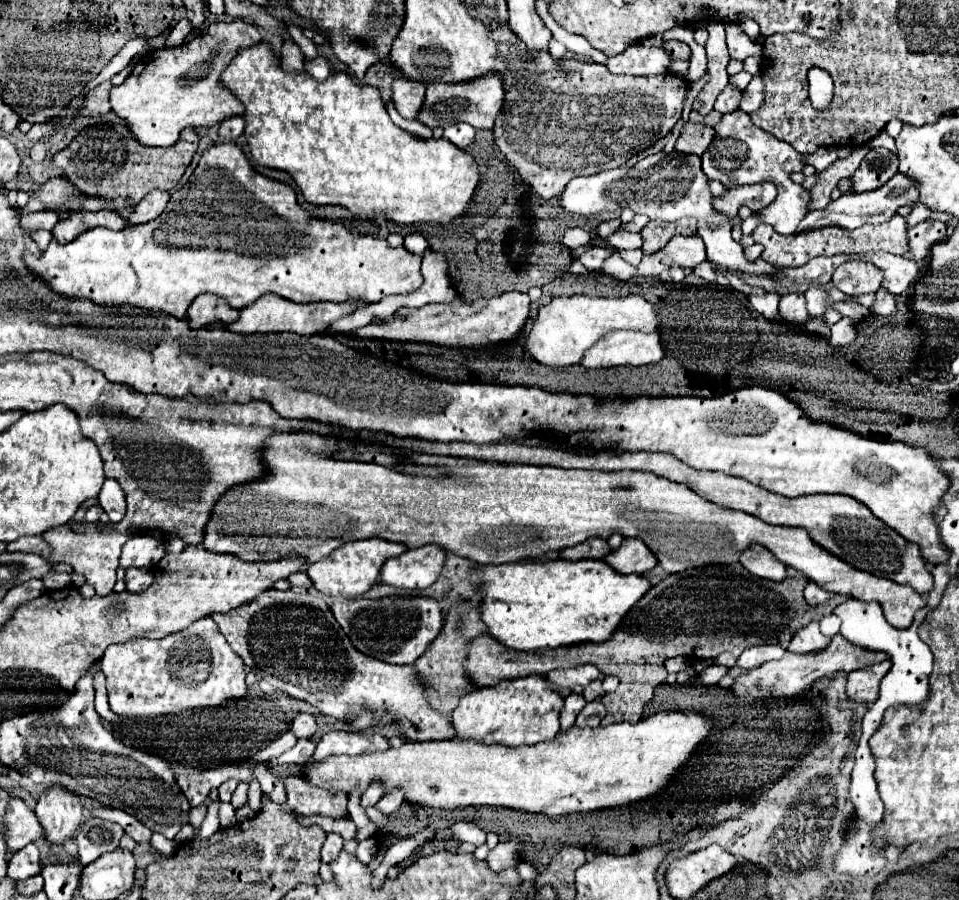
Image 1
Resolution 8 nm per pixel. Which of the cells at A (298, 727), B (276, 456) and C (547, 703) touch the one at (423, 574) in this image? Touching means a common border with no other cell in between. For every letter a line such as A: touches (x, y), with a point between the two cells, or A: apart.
A: apart
B: touches (428, 544)
C: apart

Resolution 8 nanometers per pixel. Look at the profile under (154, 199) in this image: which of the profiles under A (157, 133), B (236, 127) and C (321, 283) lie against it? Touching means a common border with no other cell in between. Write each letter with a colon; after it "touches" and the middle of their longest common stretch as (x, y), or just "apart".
A: apart
B: apart
C: touches (153, 219)

